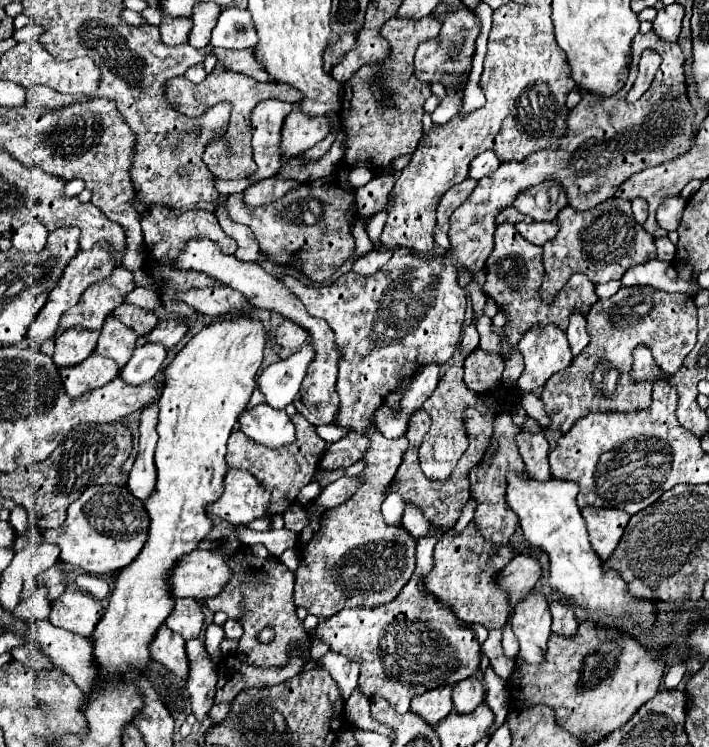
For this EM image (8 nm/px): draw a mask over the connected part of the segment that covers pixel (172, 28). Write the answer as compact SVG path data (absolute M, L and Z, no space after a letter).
M164 17L164 21L160 23L160 37L166 45L180 45L188 41L188 33L190 33L190 25L192 21L188 17L174 17L168 21L168 17Z

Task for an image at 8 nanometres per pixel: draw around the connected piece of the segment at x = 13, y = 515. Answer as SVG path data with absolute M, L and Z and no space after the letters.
M14 507L12 511L10 511L10 525L18 531L18 533L26 533L28 531L28 527L30 527L30 523L28 523L28 513L22 509L22 507Z

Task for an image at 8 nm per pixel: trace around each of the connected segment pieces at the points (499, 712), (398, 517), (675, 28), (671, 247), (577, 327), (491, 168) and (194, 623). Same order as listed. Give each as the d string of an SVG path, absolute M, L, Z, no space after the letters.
M488 667L488 671L484 673L484 685L486 685L486 703L488 707L494 711L496 715L496 723L494 723L494 731L506 721L508 715L508 685L504 679L500 679L492 667Z
M398 493L389 494L381 506L381 512L386 523L402 527L402 513L404 512L404 505L405 502Z
M672 3L668 7L662 7L656 15L656 19L652 21L654 25L654 33L662 39L662 41L676 41L680 35L680 25L682 25L682 17L684 17L684 7L680 3Z
M661 237L655 239L657 248L657 258L662 261L673 261L676 254L676 246L668 239L668 237Z
M574 313L570 317L570 325L568 325L568 341L570 341L570 351L572 357L578 357L578 353L588 345L588 333L586 333L586 319L580 313Z
M484 151L472 161L470 177L476 179L476 181L482 179L482 177L488 177L498 169L498 165L500 165L500 161L496 161L496 155L492 151Z
M178 599L176 609L166 619L166 625L174 633L180 633L186 641L200 635L202 623L204 623L204 613L200 603L194 599Z

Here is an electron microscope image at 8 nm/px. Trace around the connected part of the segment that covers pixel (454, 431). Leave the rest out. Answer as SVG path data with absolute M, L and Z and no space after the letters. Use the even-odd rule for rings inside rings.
M450 367L444 373L444 377L440 379L432 397L424 403L424 409L432 417L432 427L424 435L424 441L420 445L420 465L428 479L436 479L436 481L448 479L452 469L456 467L458 459L466 451L468 439L466 439L466 431L464 431L464 421L462 421L466 407L474 407L478 411L498 411L500 413L504 409L512 409L518 403L516 395L512 395L514 389L502 389L498 399L490 399L490 395L476 395L466 387L462 375L464 375L462 367Z

